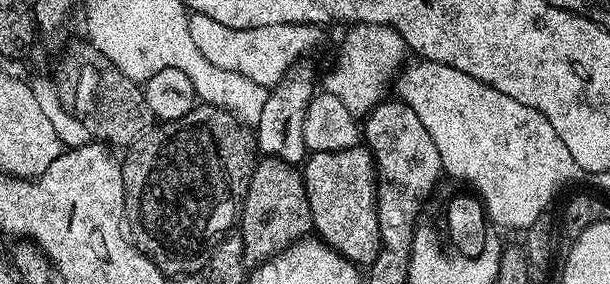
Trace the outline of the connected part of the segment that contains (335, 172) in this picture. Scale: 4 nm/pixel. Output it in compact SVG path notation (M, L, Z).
M367 145L342 151L309 153L302 163L304 187L312 213L312 230L343 258L367 268L380 251L376 211L376 164Z

